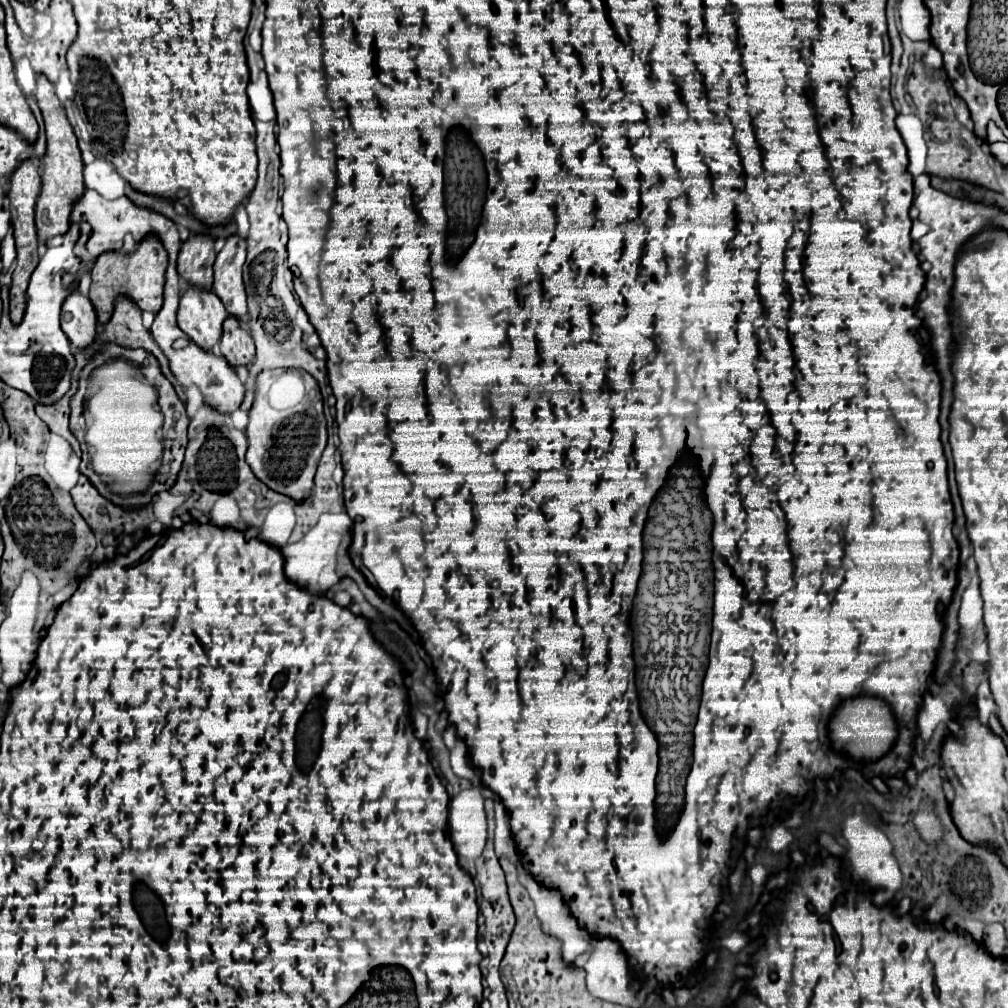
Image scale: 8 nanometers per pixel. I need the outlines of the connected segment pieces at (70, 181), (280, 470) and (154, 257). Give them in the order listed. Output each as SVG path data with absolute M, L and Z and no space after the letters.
M46 76L36 78L36 100L44 116L46 126L46 154L40 158L42 166L42 190L36 202L36 228L40 240L48 240L56 234L64 234L70 226L70 210L76 198L84 192L84 180L82 180L82 158L80 148L76 142L76 134L66 118L64 108L60 106L60 100L54 92L54 84Z
M262 370L254 394L246 428L246 462L268 488L304 500L310 494L318 460L326 448L326 418L318 384L304 370Z
M148 234L138 242L134 252L104 252L96 258L92 266L92 286L90 286L90 302L98 314L98 320L104 324L112 316L112 306L116 296L124 294L132 298L140 310L158 312L162 306L162 290L164 290L164 272L168 266L166 250L158 238L158 234Z

